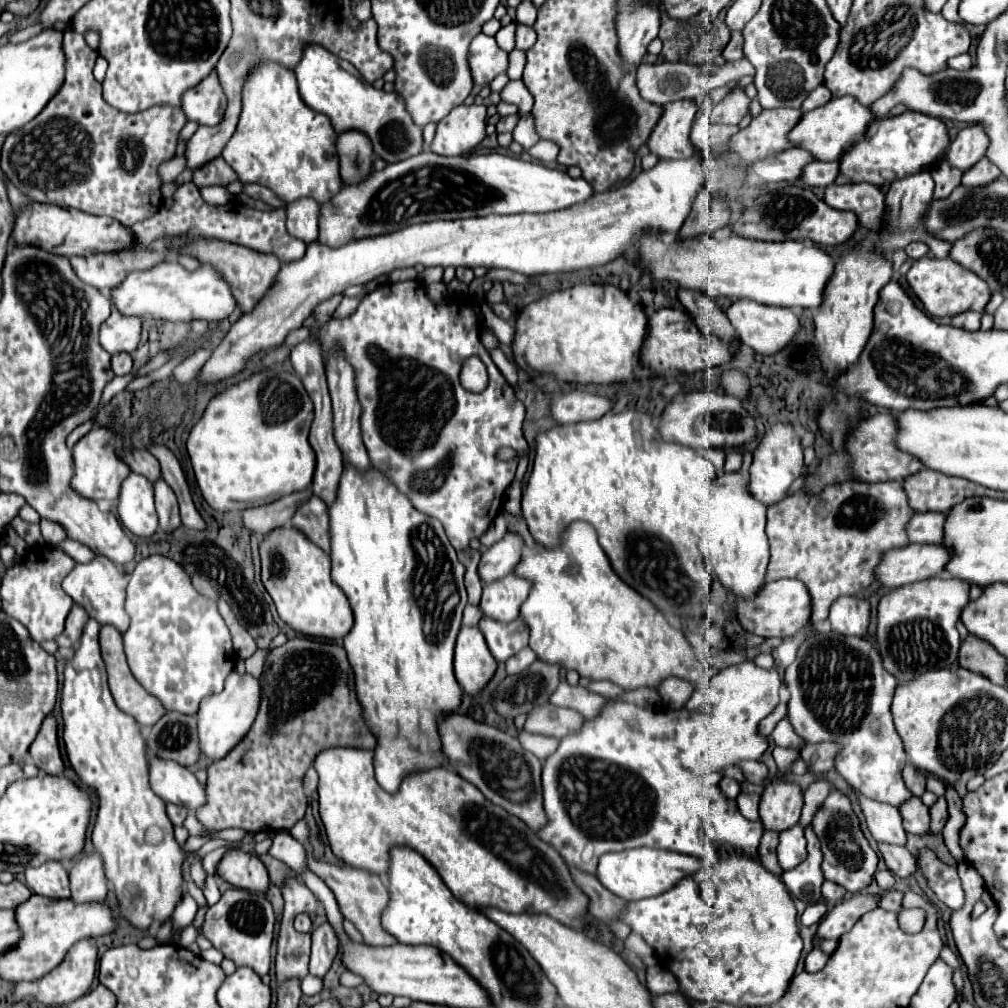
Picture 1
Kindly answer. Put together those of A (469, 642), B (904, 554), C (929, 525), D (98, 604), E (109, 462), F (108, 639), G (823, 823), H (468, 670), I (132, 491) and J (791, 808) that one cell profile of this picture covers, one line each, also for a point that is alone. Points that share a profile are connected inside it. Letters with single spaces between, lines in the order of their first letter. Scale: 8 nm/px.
A H
B
C
D
E
F
G
I
J

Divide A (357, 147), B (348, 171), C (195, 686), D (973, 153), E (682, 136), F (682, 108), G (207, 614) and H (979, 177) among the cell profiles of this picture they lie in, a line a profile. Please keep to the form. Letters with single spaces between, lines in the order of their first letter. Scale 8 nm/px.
A B
C G
D
E F
H

